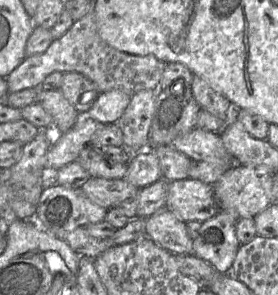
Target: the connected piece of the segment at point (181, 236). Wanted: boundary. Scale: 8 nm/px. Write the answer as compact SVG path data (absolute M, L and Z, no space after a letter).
M166 208L146 218L145 235L155 244L174 255L193 254L193 239L188 235L186 223Z

